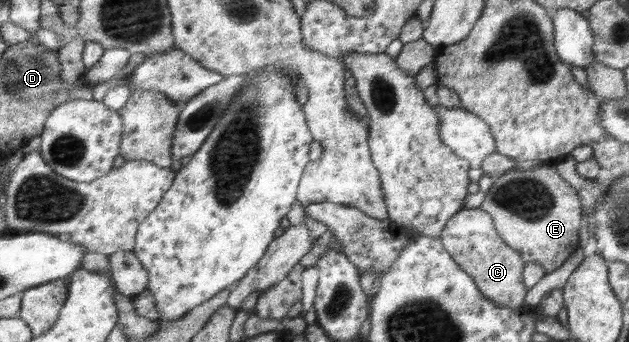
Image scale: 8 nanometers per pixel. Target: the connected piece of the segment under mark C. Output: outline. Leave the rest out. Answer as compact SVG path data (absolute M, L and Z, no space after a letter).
M464 208L450 219L446 229L439 237L452 260L474 280L482 295L498 305L518 307L528 295L524 282L525 259L518 250L506 246L498 234L492 215L479 208Z

